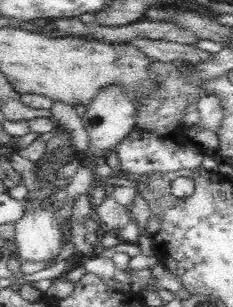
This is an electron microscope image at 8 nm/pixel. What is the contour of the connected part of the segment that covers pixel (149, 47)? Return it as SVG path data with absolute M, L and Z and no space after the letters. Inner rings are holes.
M130 38L126 40L140 49L142 53L148 55L153 60L160 62L173 62L173 60L183 60L183 62L204 62L205 59L212 58L213 54L194 47L193 44L178 44L166 40L152 40L151 38Z

